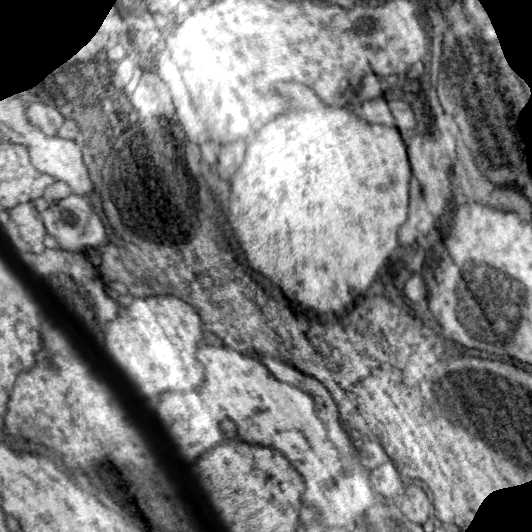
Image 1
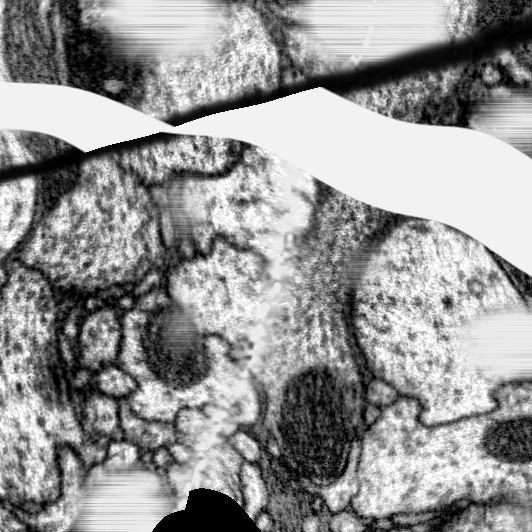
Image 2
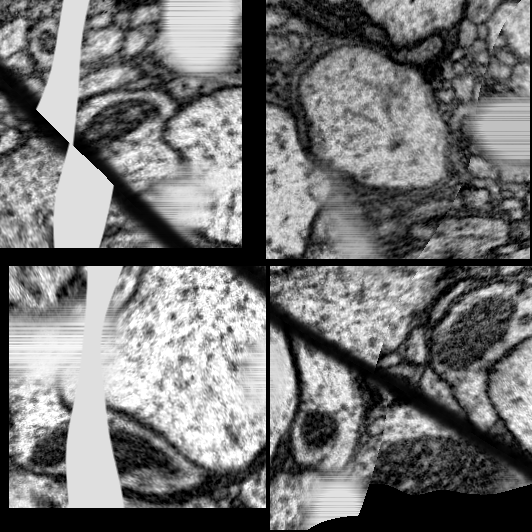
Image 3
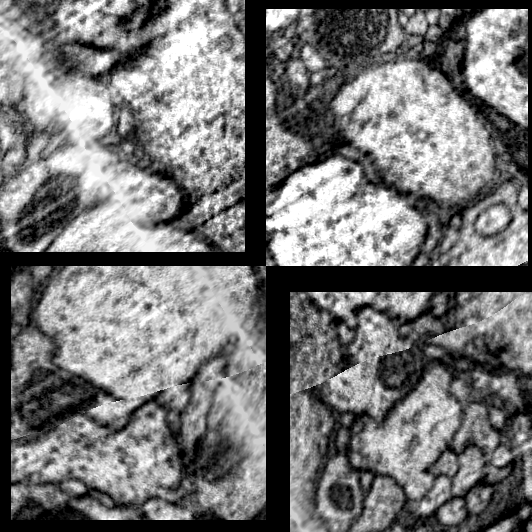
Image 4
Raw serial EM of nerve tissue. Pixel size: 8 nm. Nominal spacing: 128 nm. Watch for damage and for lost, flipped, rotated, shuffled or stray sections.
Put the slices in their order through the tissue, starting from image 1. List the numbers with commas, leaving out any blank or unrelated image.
1, 2, 4, 3

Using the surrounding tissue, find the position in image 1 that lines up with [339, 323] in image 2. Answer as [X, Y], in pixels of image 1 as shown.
[213, 253]

